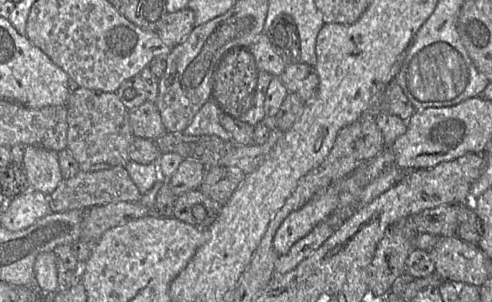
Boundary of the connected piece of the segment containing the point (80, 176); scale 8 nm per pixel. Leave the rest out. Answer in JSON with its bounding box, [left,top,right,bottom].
[48,166,142,212]

